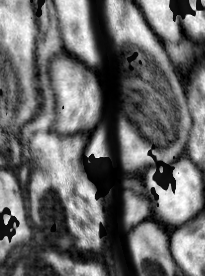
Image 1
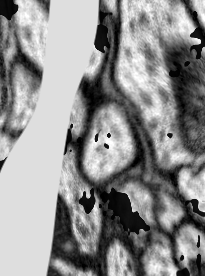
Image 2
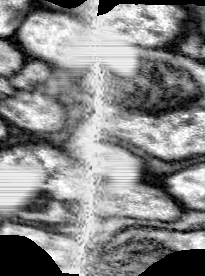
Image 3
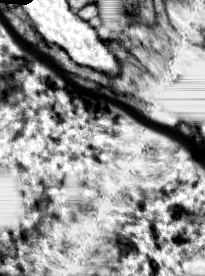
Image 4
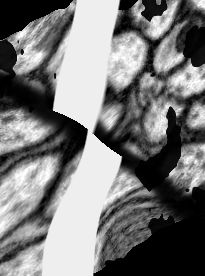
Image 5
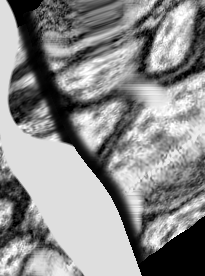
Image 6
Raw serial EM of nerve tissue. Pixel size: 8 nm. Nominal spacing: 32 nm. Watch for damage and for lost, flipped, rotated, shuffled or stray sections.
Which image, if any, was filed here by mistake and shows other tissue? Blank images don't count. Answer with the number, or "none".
4

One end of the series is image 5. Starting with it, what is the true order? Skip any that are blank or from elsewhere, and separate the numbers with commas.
5, 3, 1, 2, 6

